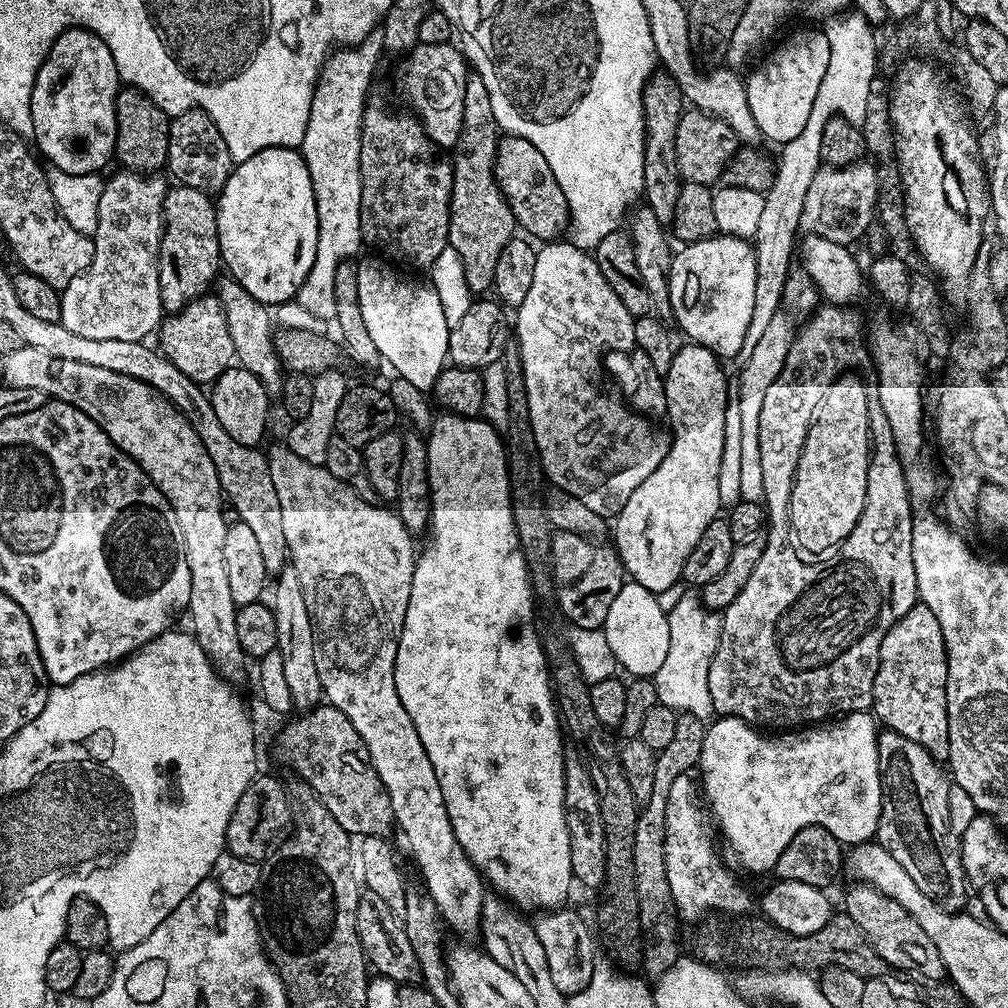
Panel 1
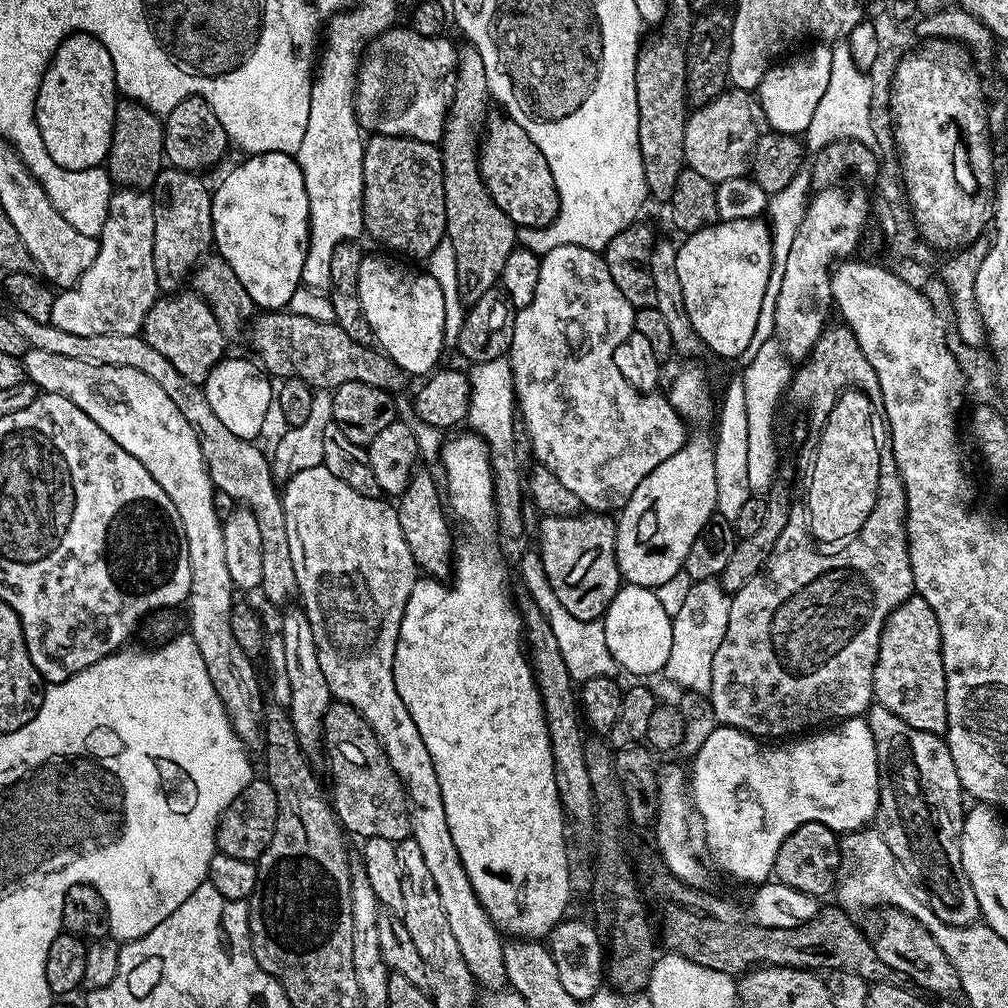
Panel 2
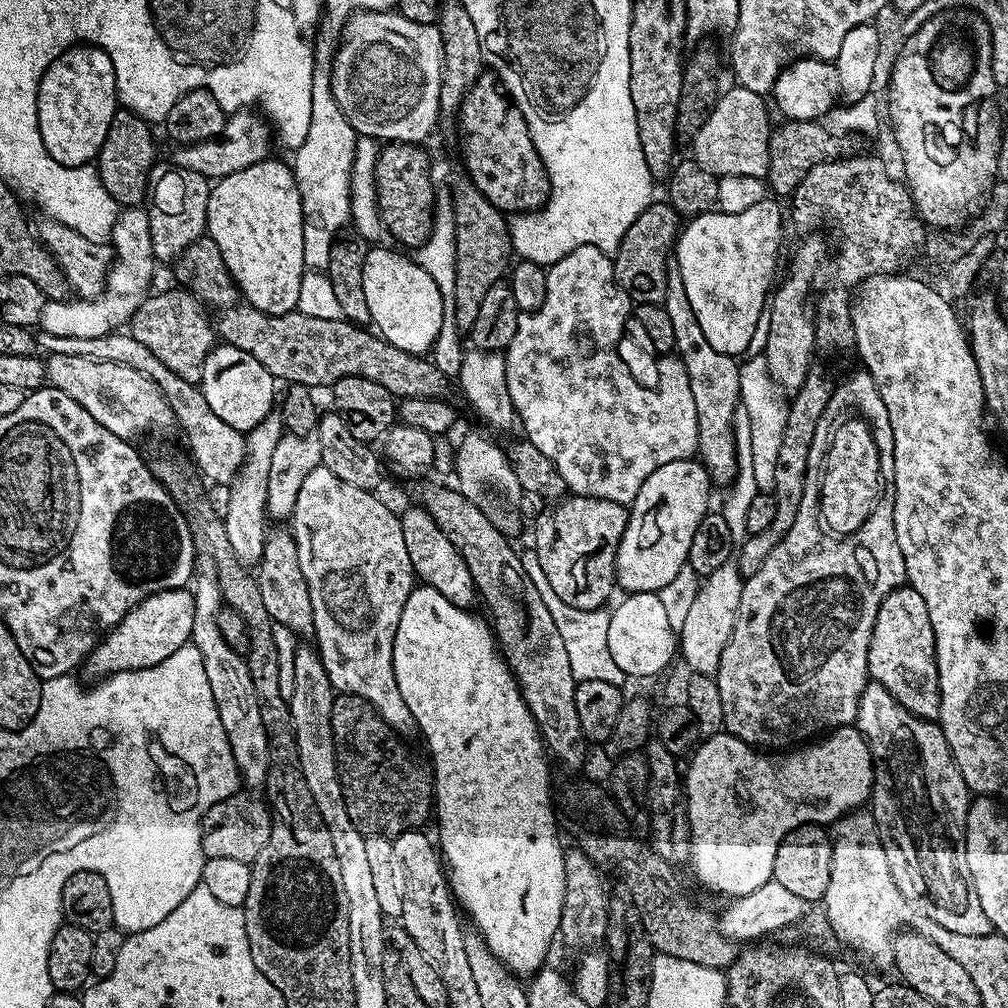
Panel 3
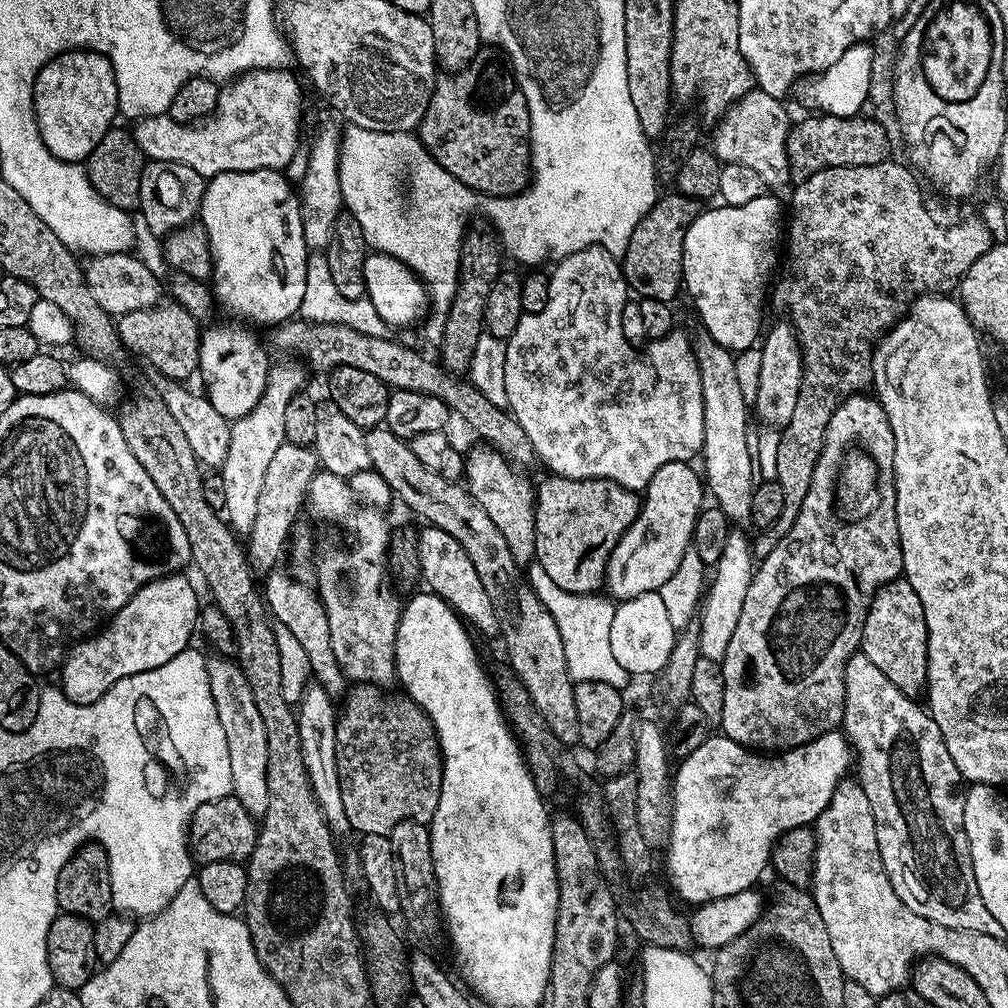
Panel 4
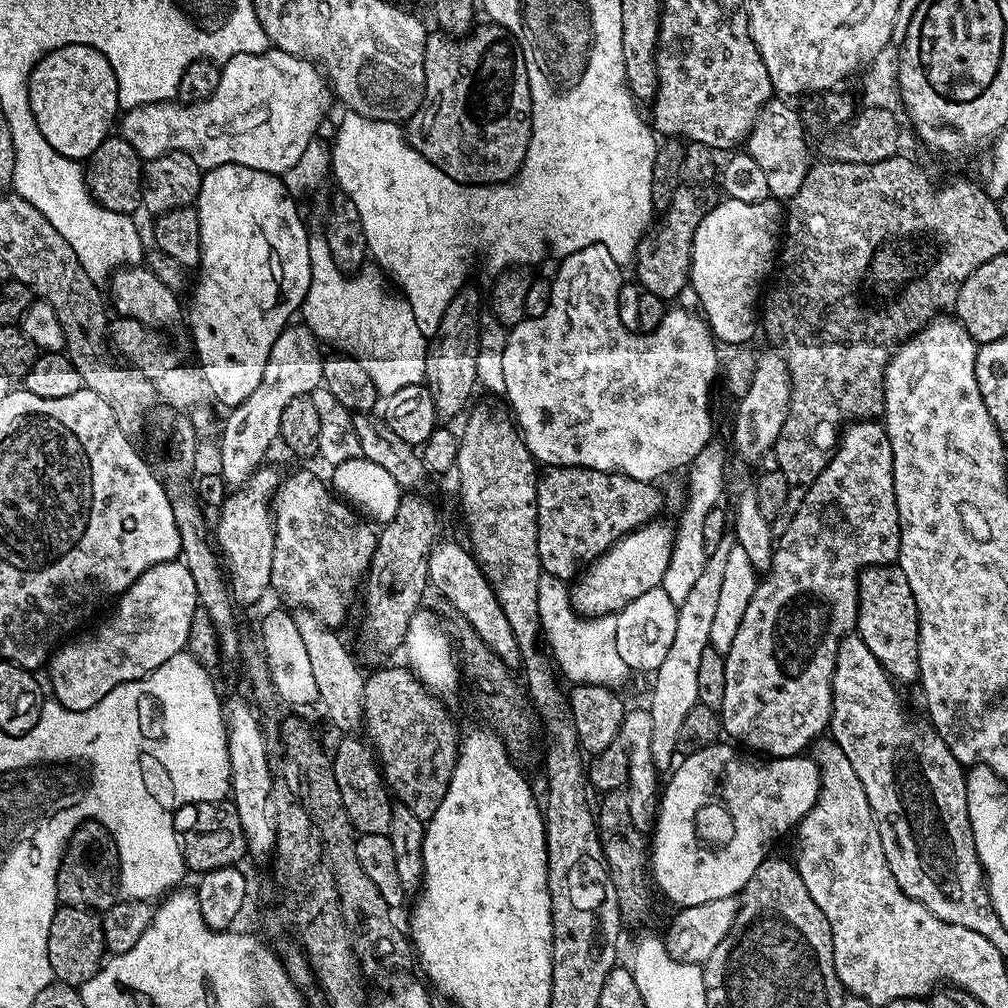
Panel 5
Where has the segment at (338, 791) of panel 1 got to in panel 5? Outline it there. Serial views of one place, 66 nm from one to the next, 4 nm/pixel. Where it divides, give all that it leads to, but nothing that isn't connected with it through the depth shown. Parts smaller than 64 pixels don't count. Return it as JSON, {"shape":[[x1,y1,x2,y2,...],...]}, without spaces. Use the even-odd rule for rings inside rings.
{"shape":[[401,665,382,668,365,677,364,682,364,730,374,740,373,745,380,763,384,783,380,788,389,788,393,795,422,821,434,816,453,777,454,766,459,756,460,733,437,695,429,692,410,668]]}

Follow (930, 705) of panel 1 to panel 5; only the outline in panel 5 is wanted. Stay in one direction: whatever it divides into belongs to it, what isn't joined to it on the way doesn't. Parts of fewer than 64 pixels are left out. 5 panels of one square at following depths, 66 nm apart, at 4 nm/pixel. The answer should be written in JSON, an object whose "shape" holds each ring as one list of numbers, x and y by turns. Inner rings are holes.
{"shape":[[895,563,872,566,861,572,855,631,893,681,901,685,915,685,919,681,918,606,906,574]]}

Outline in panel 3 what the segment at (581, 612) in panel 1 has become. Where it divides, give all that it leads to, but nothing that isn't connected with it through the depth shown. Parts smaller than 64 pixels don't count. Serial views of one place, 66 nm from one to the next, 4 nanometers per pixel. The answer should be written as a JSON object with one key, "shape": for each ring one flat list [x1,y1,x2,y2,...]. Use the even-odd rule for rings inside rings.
{"shape":[[568,494,549,503,536,520,534,547,558,598,578,610,605,607,616,582,616,555,628,525,629,509,606,498]]}

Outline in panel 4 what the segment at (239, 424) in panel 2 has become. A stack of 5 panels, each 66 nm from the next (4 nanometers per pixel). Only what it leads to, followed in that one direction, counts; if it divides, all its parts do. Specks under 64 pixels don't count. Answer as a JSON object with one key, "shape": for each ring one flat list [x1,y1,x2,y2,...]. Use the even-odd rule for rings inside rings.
{"shape":[[232,324,205,327,200,334,199,375,204,375,204,388,208,401,229,422,250,414,258,406,266,390,270,359,260,349,260,344,244,328]]}

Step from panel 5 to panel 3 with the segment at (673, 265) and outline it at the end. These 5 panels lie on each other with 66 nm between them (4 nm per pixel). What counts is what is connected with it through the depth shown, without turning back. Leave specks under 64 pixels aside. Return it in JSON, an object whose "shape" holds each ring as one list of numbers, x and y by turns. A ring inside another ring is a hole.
{"shape":[[667,202,649,204,638,218,634,218,634,226,626,230,618,250,612,256,612,269,618,286,627,294,629,301,636,304,663,304,668,285,668,270,674,245,682,229,682,217]]}

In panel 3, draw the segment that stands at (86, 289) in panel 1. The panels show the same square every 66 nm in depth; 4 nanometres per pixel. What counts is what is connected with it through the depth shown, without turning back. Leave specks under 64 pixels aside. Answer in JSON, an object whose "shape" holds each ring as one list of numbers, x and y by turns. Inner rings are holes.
{"shape":[[140,206,121,207,116,213,110,243,115,252,110,271,110,291,95,300,45,299,38,325,40,332,58,334,58,338,98,338,123,329,131,321,133,314,140,309,144,297,149,295,148,283,152,280,154,257,147,211]]}

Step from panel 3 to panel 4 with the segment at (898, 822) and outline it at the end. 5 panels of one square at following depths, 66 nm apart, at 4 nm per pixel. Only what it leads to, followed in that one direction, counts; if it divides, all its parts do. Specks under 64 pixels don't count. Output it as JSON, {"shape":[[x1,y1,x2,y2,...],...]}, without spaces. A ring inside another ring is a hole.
{"shape":[[857,654,846,662,844,667,842,735,854,753,854,768,855,771,856,768,860,771,858,782,866,794,866,799,870,801,870,810,874,810,874,826,878,834,878,850,882,858,882,866,890,878,890,886,894,886,894,894,898,894,898,898,902,898,902,902,906,902,906,906,910,906,910,910,914,910,914,914,918,914,938,926,963,930,963,932,977,932,978,934,986,934,990,938,1004,940,1006,933,1002,930,1002,926,998,926,998,918,994,918,994,914,990,914,990,910,986,910,986,902,982,902,982,894,978,894,978,882,974,878,970,846,964,829,965,781,960,775,958,766,954,766,954,758,950,758,950,750,946,750,946,742,942,738,942,730,938,730,938,722,934,722,931,712,923,703,916,703,920,702,911,696,902,694,902,690,898,690,898,686,894,686,894,682,890,682,890,678,886,678,886,674,882,674,882,670,878,670,878,666,874,666,874,662,870,662,870,658]]}

